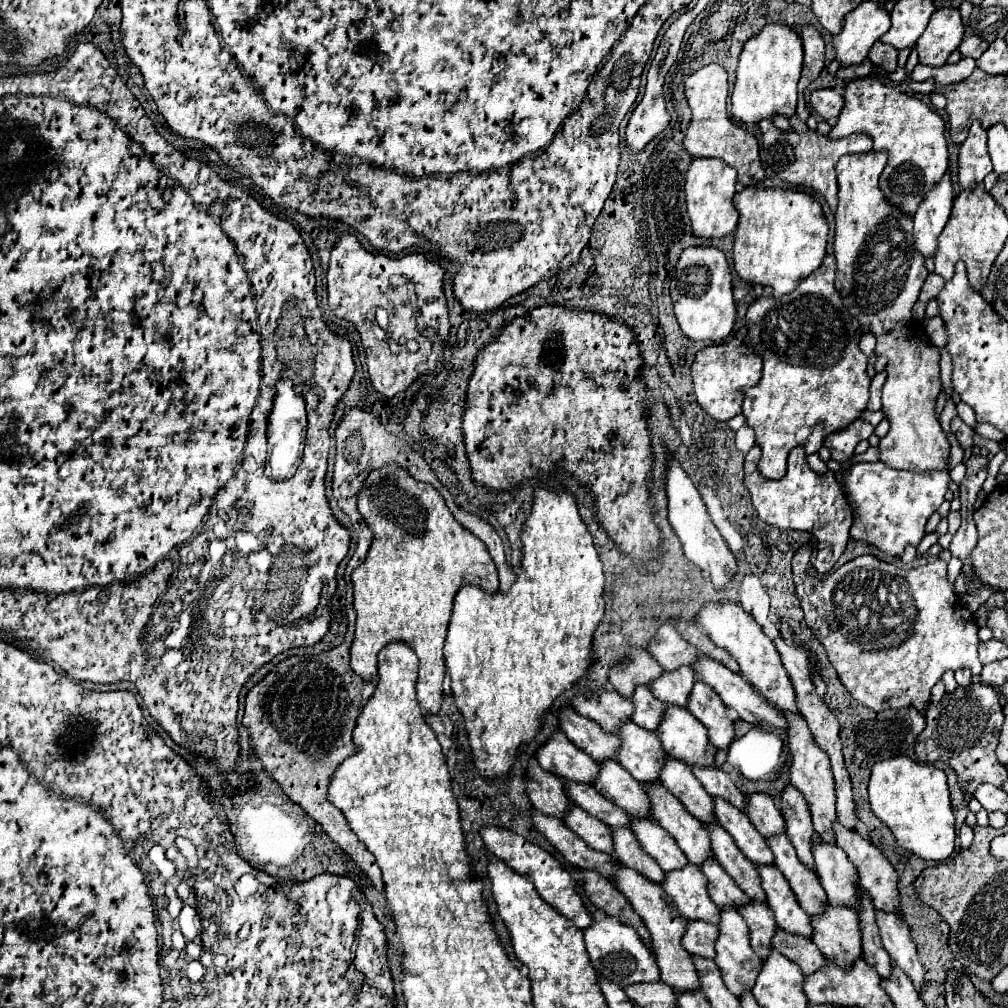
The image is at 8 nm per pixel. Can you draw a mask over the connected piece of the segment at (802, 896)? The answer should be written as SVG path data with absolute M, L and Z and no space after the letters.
M774 836L766 840L776 856L776 868L786 876L790 888L794 890L798 904L808 916L820 916L826 908L826 892L818 882L818 876L798 860L792 842L786 836Z

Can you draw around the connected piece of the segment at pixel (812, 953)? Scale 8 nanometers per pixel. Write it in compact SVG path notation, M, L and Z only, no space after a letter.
M782 928L776 930L776 934L772 938L772 946L780 954L784 954L792 962L796 962L802 968L804 976L808 976L808 972L816 972L816 968L820 968L820 964L824 964L824 960L826 960L810 938L788 934Z

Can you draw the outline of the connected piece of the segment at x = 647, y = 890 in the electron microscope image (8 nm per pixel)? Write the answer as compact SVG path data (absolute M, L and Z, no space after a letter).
M620 866L616 872L616 888L628 898L628 902L632 904L632 908L636 910L636 914L642 916L646 928L652 934L652 942L654 942L654 958L658 962L658 968L662 972L662 982L670 984L672 988L676 988L678 992L688 992L688 988L692 990L700 990L700 978L696 976L696 966L692 964L692 956L686 952L686 948L680 944L682 936L684 936L684 928L688 924L686 916L682 916L676 906L672 904L672 900L668 900L668 894L662 890L660 884L654 884L650 880L646 880L644 876L636 874L632 868Z

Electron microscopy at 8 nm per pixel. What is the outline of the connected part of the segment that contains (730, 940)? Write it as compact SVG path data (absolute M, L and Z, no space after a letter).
M732 908L722 910L722 918L720 918L718 928L720 928L720 936L716 940L716 958L714 958L714 962L720 966L720 972L722 972L722 978L728 986L728 990L736 996L742 996L744 992L750 992L752 984L756 982L756 972L760 972L760 958L752 952L748 924L738 912L734 912Z

